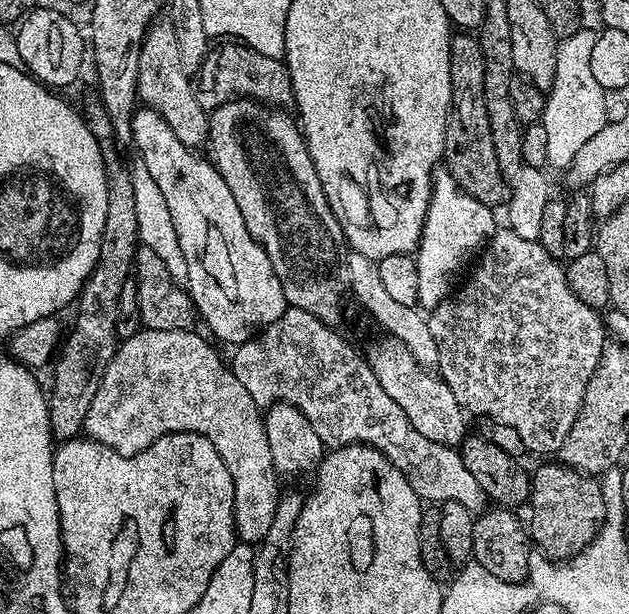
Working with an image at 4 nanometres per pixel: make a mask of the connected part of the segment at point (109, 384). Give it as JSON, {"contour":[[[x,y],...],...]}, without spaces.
{"contour":[[[139,328],[136,334],[131,334],[128,338],[124,337],[115,350],[113,360],[109,360],[109,364],[105,368],[105,376],[101,376],[101,384],[97,388],[96,395],[93,396],[92,404],[89,405],[88,416],[84,421],[83,430],[86,437],[92,438],[94,442],[100,442],[102,446],[113,448],[119,454],[141,452],[145,448],[149,448],[149,444],[161,440],[161,436],[166,434],[200,434],[205,436],[205,440],[209,440],[209,444],[213,444],[213,448],[217,448],[221,460],[225,460],[225,468],[229,468],[229,476],[233,480],[233,488],[235,489],[235,532],[238,541],[259,544],[269,530],[269,526],[273,522],[274,510],[278,506],[281,487],[279,488],[280,479],[276,475],[275,465],[273,464],[273,452],[269,450],[269,436],[267,435],[267,424],[264,415],[261,413],[261,407],[253,400],[253,396],[249,396],[249,392],[245,392],[241,380],[237,380],[237,376],[233,376],[231,367],[225,361],[225,358],[222,358],[199,335],[199,332],[195,330],[149,330]]]}

